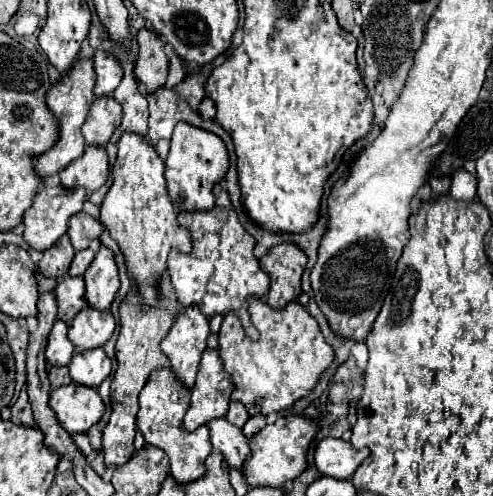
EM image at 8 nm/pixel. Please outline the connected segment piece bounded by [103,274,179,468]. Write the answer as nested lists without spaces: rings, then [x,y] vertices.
[[[163,274],[161,278],[161,292],[165,298],[159,300],[157,308],[143,308],[141,298],[137,298],[137,290],[133,288],[121,308],[121,332],[115,344],[115,354],[117,354],[117,370],[113,374],[113,382],[111,382],[111,416],[109,422],[103,430],[103,456],[105,456],[105,466],[123,466],[125,462],[129,462],[129,458],[135,454],[133,448],[133,438],[137,434],[137,410],[139,410],[139,402],[137,396],[141,392],[141,388],[145,386],[149,374],[157,368],[165,368],[169,366],[167,356],[161,352],[159,344],[161,340],[167,336],[169,328],[173,326],[173,320],[179,312],[179,302],[173,296],[173,286],[169,282],[169,276]]]

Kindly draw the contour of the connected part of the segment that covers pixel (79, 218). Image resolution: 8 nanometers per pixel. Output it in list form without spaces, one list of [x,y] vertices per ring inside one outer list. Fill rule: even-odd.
[[[79,212],[77,216],[69,218],[69,228],[67,228],[67,236],[71,238],[71,246],[75,250],[85,250],[89,248],[91,240],[99,238],[103,232],[103,226],[99,220],[91,218],[85,212]]]

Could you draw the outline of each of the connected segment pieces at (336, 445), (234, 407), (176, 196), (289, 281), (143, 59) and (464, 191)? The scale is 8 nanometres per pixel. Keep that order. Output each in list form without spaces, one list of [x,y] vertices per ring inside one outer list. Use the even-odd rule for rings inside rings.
[[[323,438],[315,448],[315,466],[321,476],[349,480],[357,466],[369,456],[369,450],[355,450],[347,440]]]
[[[231,402],[229,404],[229,412],[227,412],[227,416],[225,416],[229,422],[233,422],[235,426],[243,426],[245,422],[247,422],[247,410],[245,410],[245,406],[241,404],[241,402]]]
[[[179,122],[171,136],[171,150],[165,160],[165,180],[167,180],[167,194],[171,202],[181,212],[195,212],[195,210],[211,210],[215,206],[213,186],[225,178],[229,170],[229,154],[221,138],[209,134],[207,130],[189,126]]]
[[[279,244],[259,260],[261,268],[269,274],[271,286],[267,304],[271,308],[285,308],[301,294],[301,276],[307,264],[307,256],[295,244]]]
[[[147,28],[137,34],[137,62],[135,62],[135,80],[147,86],[147,92],[159,90],[167,80],[169,60],[163,52],[163,40],[149,32]]]
[[[463,168],[453,174],[453,184],[449,188],[449,198],[469,202],[469,200],[473,200],[475,190],[477,190],[477,178],[475,176],[465,172]]]

